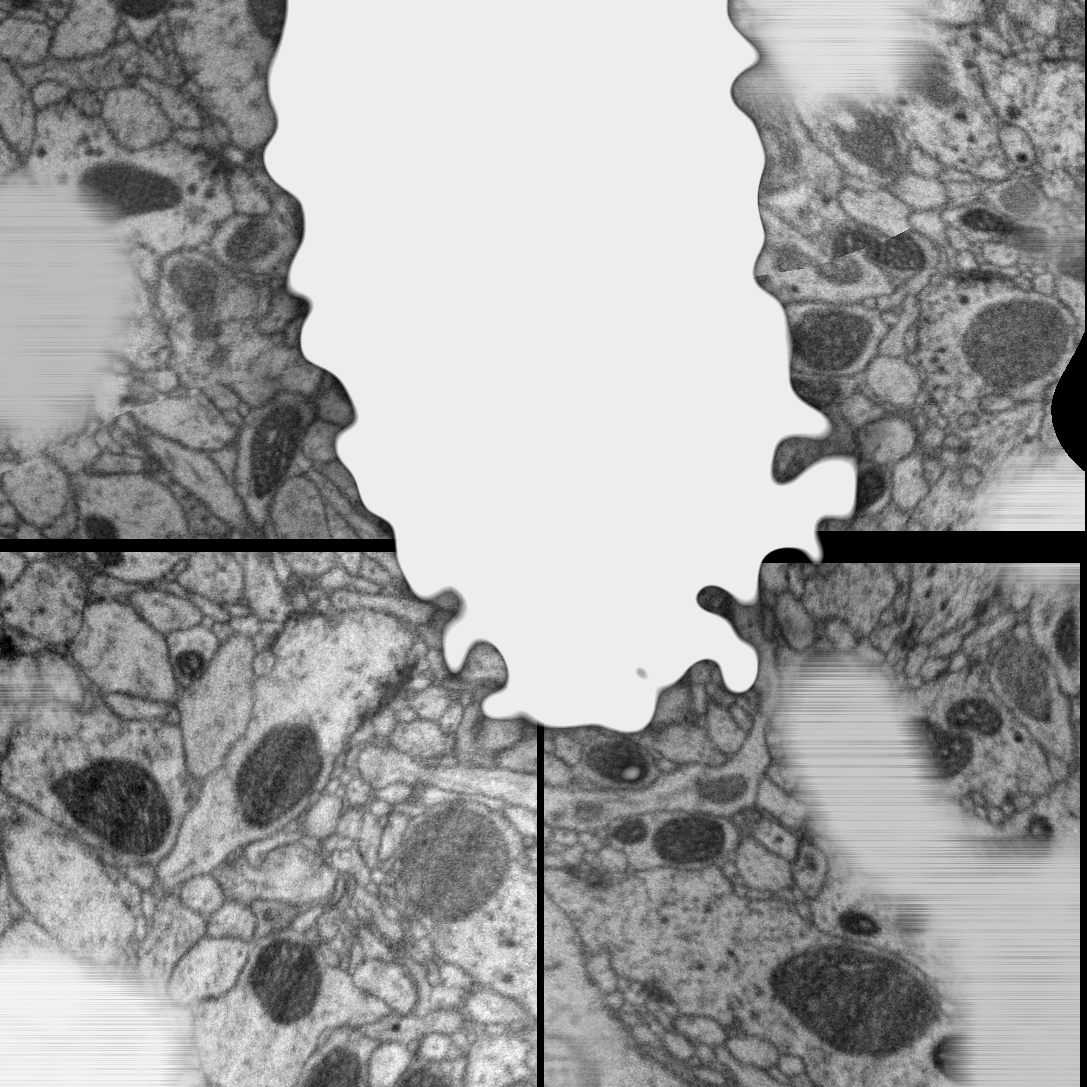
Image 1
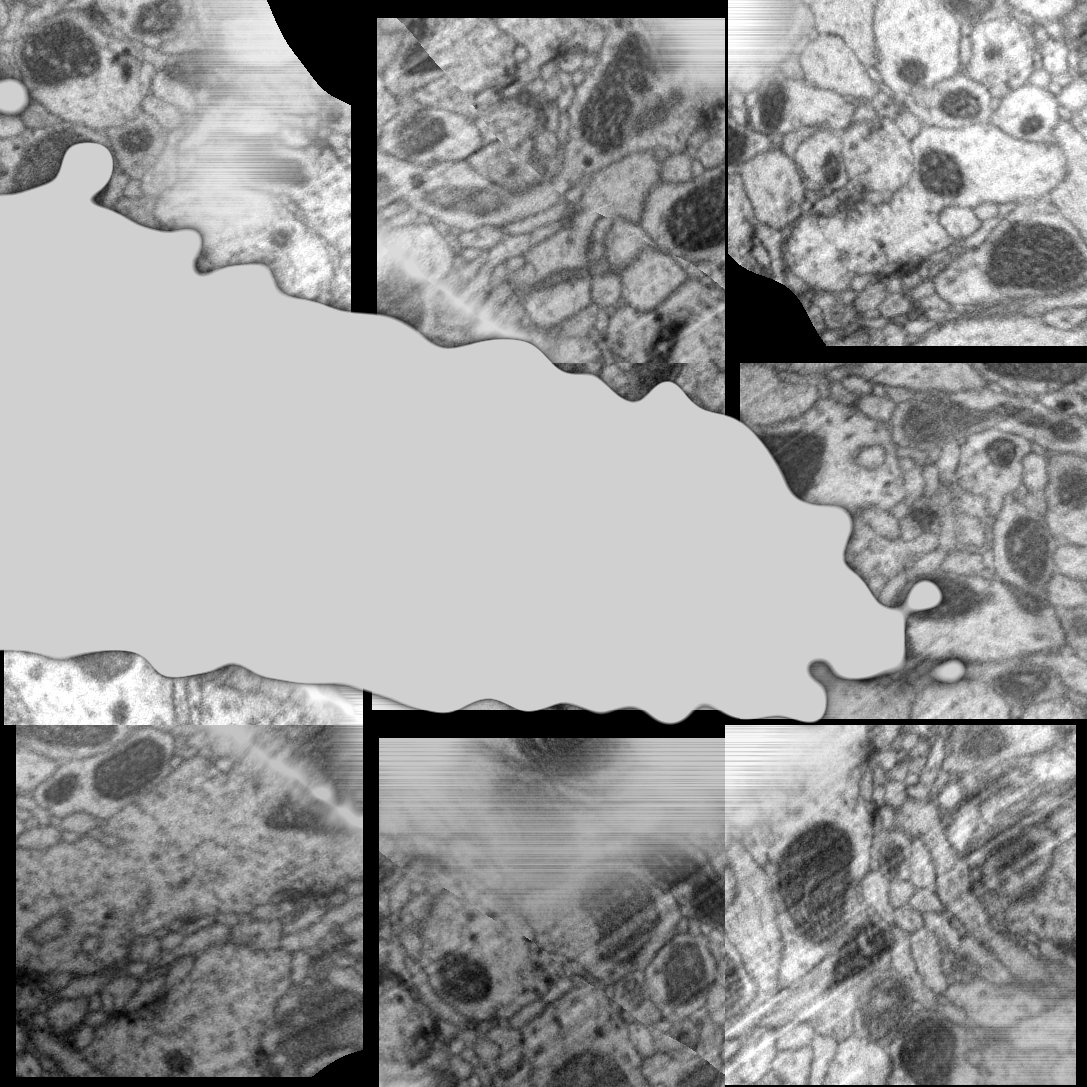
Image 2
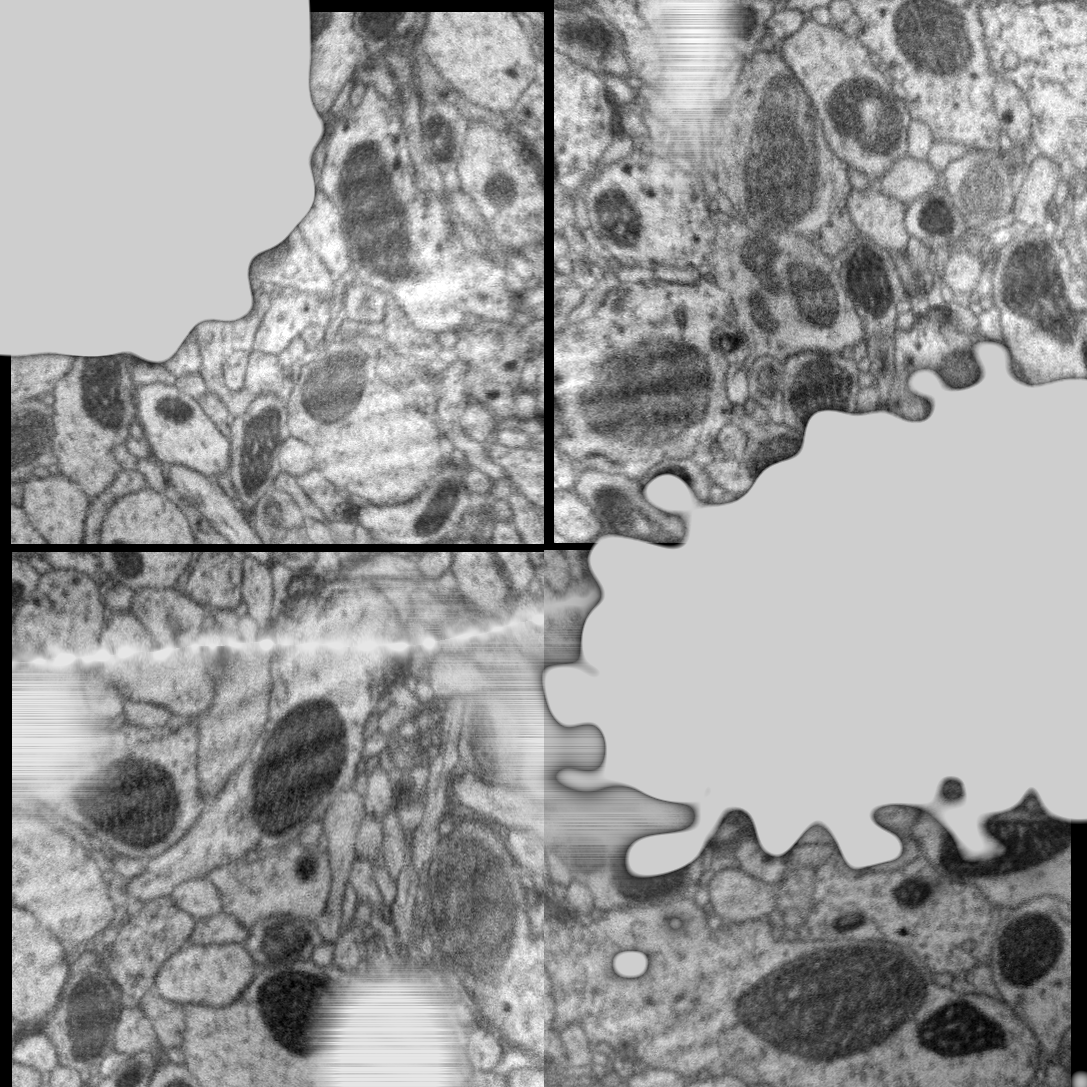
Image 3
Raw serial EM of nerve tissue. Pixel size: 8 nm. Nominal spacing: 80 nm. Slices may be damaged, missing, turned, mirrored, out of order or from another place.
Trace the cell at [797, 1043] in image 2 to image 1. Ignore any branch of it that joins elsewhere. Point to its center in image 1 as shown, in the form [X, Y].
[205, 894]

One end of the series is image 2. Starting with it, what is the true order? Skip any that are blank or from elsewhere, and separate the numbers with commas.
2, 3, 1

